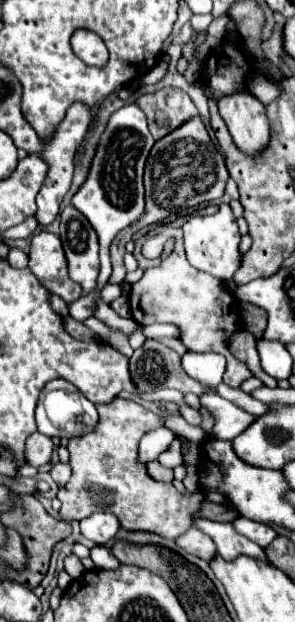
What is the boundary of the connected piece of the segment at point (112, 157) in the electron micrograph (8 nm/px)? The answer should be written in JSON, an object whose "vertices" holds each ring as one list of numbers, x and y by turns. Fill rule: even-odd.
{"vertices":[[127,104,111,114,105,132,99,138,99,144,95,148,95,156,89,166,89,174,83,182,83,186,73,196,73,206,79,208,95,228,101,244,101,272,97,278,97,286,91,292,91,296,83,296,69,304,69,314,85,322,89,316,95,316,95,304,99,300,102,288,108,283,111,276,111,260,109,260,109,244,119,234,119,230,127,228,131,222,135,222,143,212,143,166,149,156,149,150,153,148,155,140,151,132,147,130,145,114,135,106]]}

